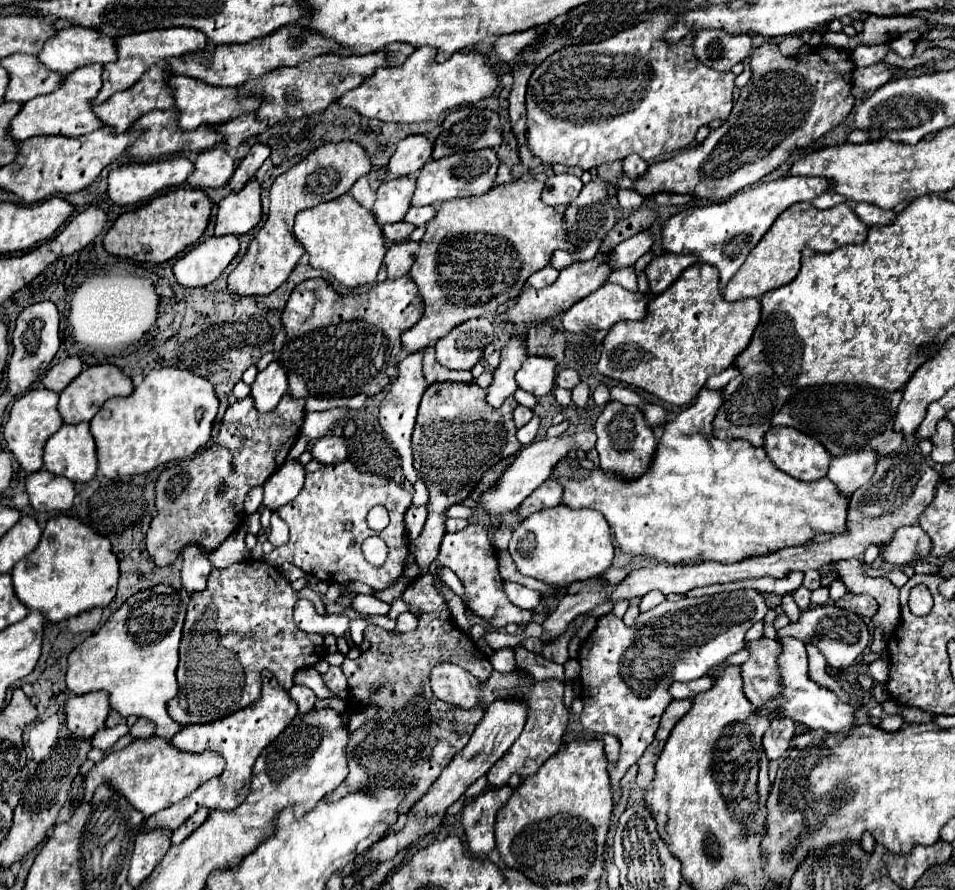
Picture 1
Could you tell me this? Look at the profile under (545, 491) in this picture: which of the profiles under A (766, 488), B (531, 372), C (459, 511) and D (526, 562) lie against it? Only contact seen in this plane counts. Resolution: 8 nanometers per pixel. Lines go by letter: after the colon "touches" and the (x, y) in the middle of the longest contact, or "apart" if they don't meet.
A: touches (562, 488)
B: apart
C: apart
D: touches (542, 509)

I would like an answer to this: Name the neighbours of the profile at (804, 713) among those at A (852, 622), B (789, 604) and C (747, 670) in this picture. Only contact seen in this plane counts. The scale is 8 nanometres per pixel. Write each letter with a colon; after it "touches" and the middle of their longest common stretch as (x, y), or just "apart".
A: touches (792, 637)
B: apart
C: touches (778, 675)

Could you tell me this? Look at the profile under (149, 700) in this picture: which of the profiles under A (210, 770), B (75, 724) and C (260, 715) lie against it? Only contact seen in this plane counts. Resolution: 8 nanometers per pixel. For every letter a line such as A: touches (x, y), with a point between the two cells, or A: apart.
A: touches (162, 737)
B: touches (95, 691)
C: touches (176, 733)

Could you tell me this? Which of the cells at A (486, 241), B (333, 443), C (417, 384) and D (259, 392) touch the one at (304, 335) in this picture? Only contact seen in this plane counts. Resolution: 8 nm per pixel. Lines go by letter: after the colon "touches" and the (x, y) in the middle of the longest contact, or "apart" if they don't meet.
A: touches (420, 316)
B: apart
C: touches (396, 372)
D: touches (286, 373)

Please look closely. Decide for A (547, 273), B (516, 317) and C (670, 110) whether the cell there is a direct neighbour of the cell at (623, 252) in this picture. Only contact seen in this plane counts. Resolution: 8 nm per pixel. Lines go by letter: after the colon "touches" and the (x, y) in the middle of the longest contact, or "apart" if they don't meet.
A: apart
B: touches (611, 262)
C: apart

